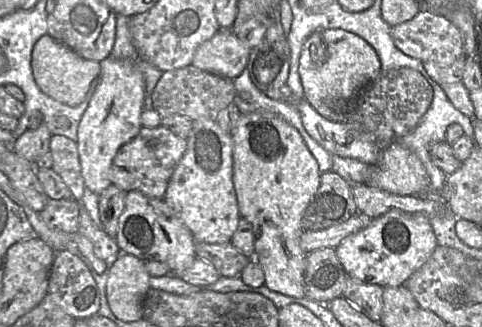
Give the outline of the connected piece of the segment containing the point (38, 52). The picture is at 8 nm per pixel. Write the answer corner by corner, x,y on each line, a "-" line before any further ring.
46,34
33,48
32,70
35,82
43,93
63,104
75,107
84,101
92,82
99,78
101,66
99,62
83,58
62,42

